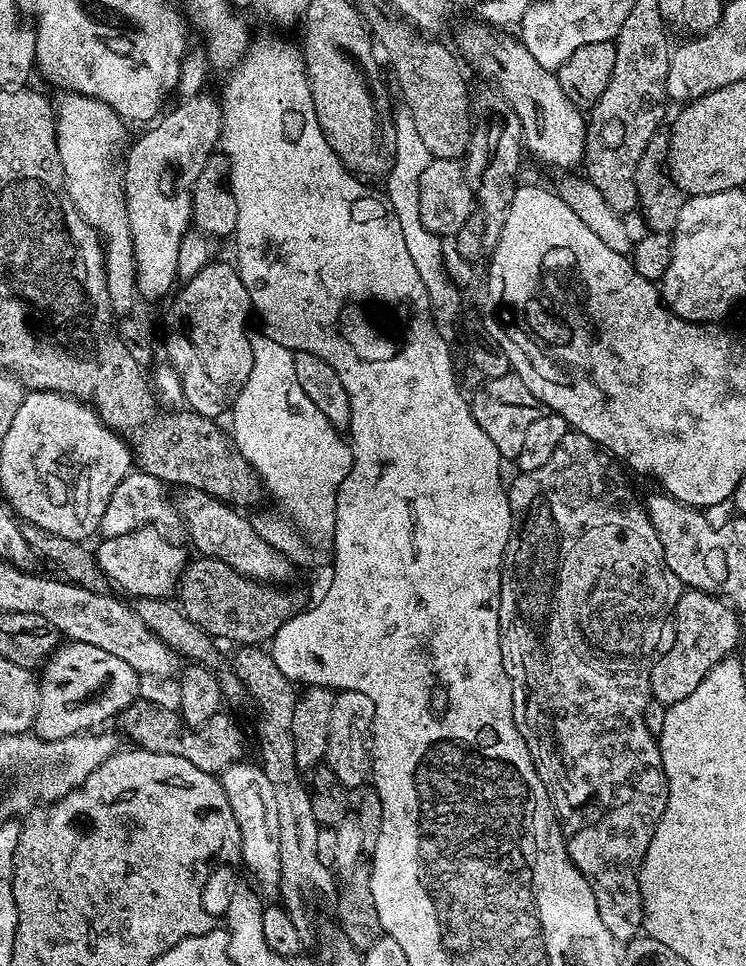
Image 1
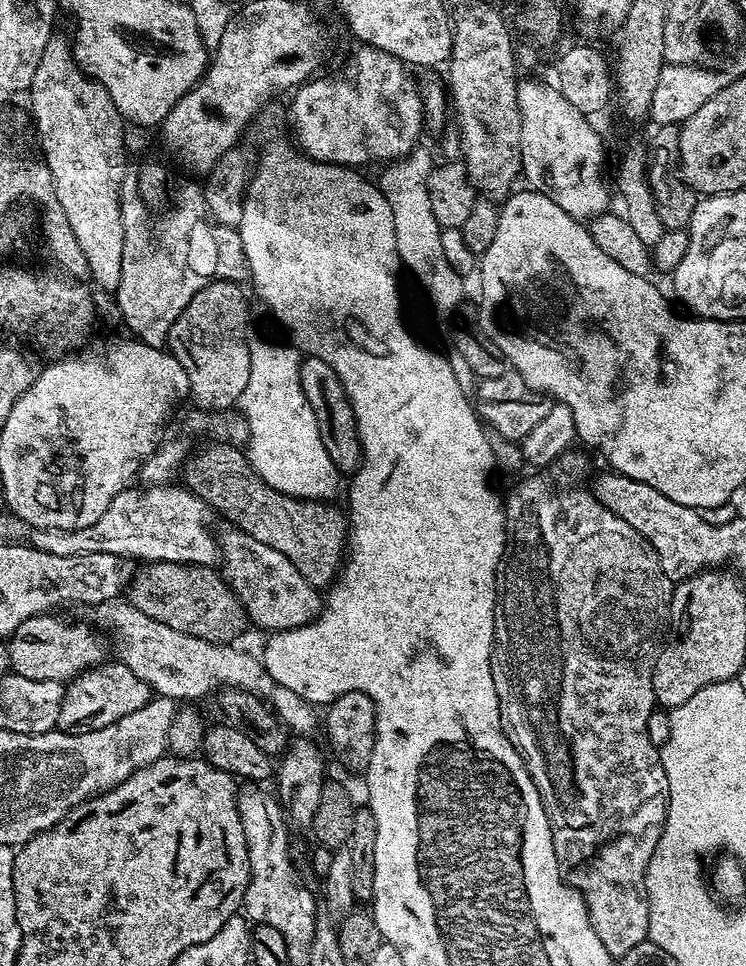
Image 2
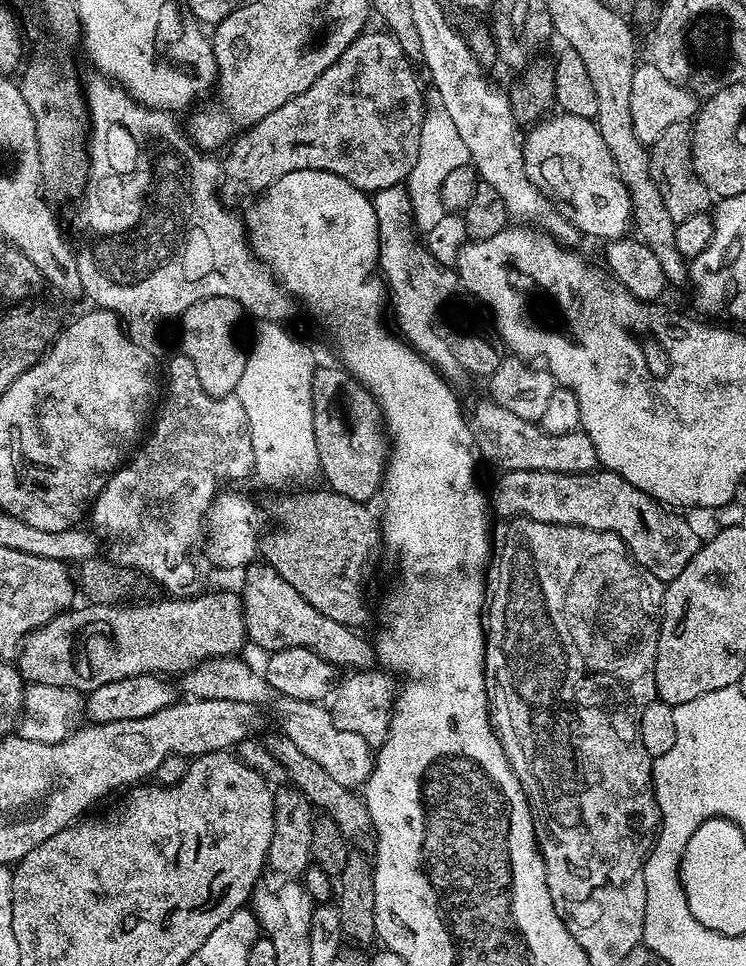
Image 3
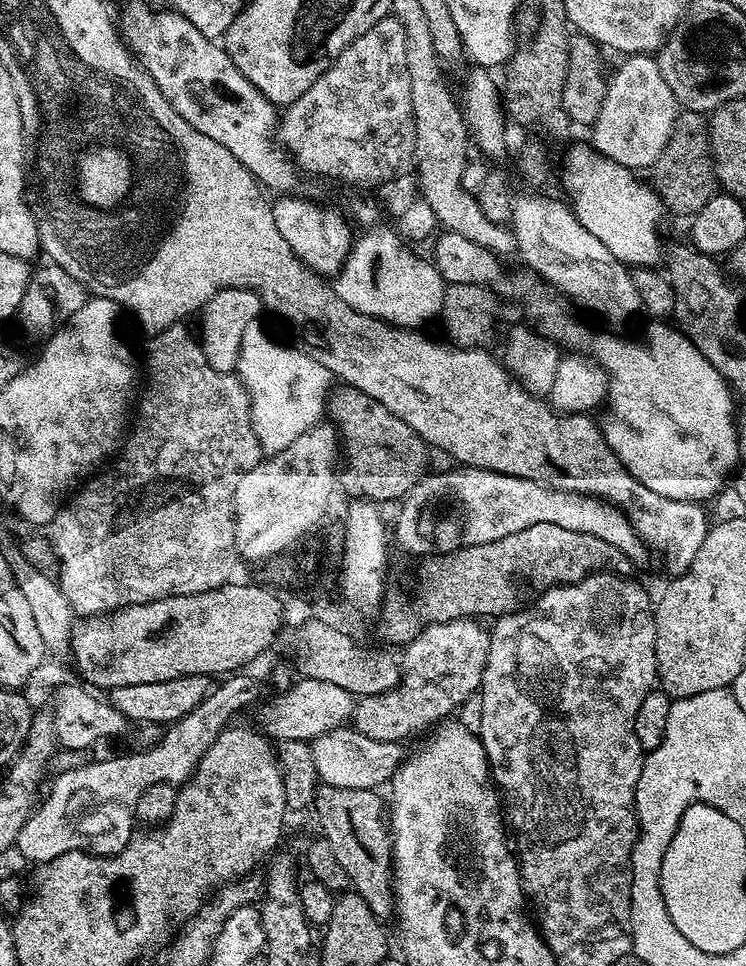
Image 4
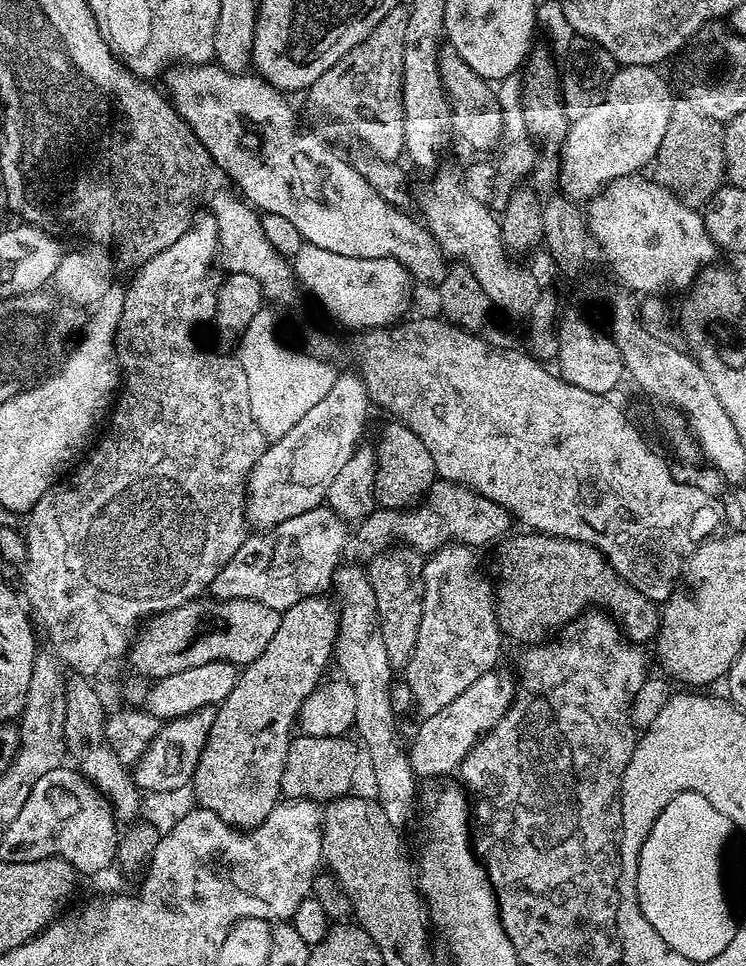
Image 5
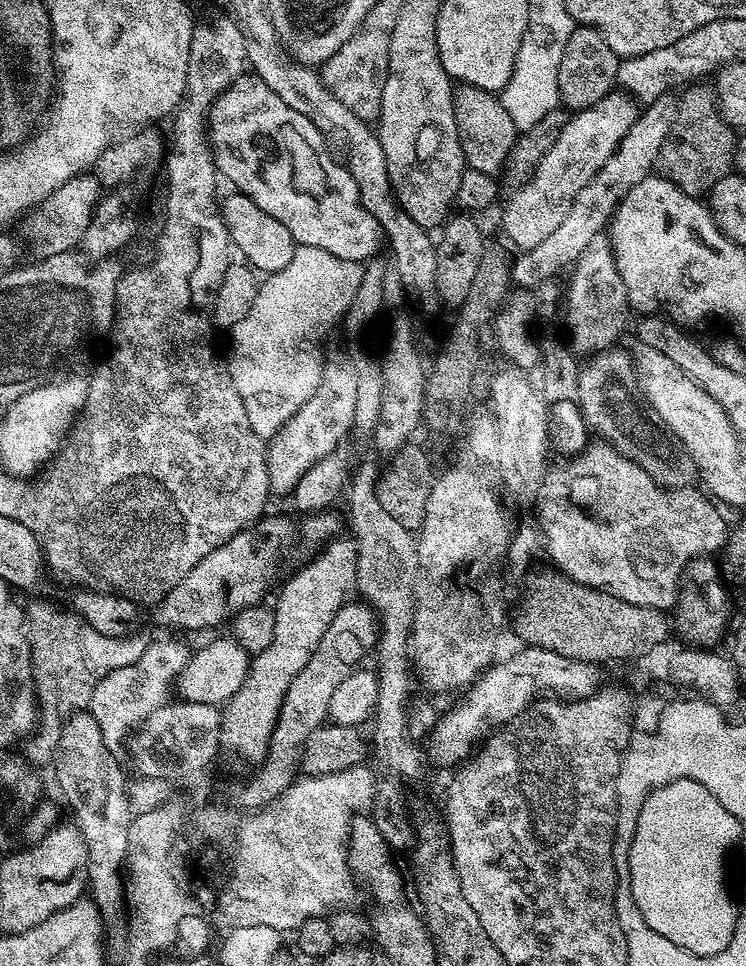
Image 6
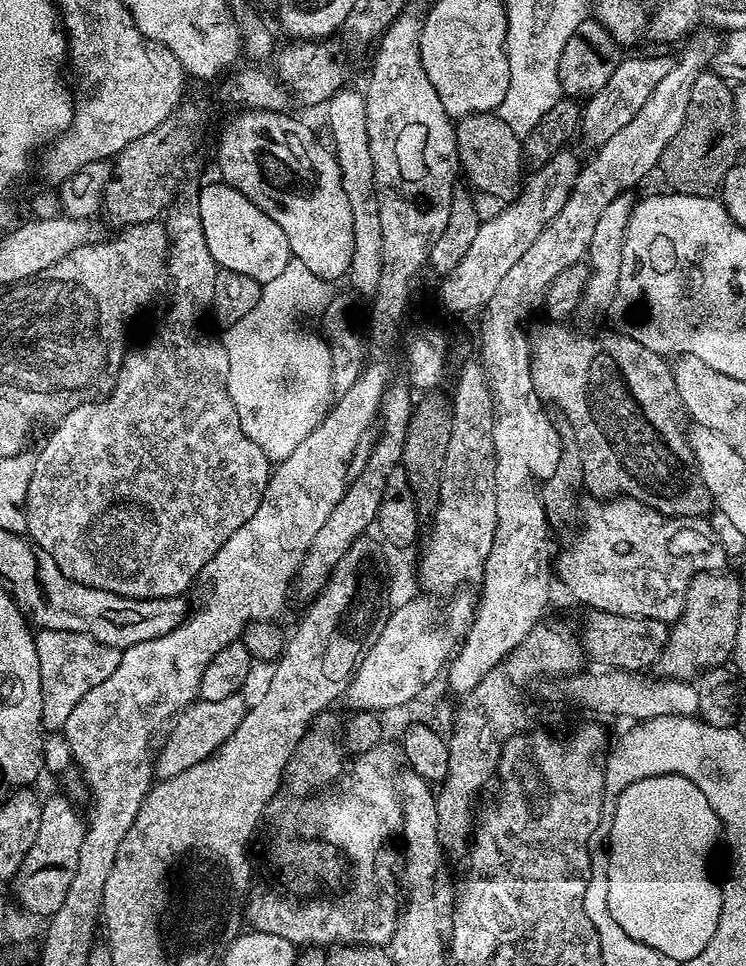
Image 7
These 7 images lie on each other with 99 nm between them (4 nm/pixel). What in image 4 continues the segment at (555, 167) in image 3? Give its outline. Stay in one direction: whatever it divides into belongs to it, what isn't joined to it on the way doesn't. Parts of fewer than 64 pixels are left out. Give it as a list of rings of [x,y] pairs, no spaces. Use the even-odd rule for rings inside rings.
[[[587,143],[576,144],[564,156],[564,188],[568,191],[567,199],[570,201],[570,207],[574,215],[578,218],[578,222],[582,222],[582,226],[586,226],[586,230],[590,230],[590,234],[594,234],[594,238],[598,238],[598,242],[602,242],[602,246],[606,246],[606,250],[610,250],[610,254],[614,254],[614,258],[620,260],[620,263],[625,266],[656,266],[656,263],[661,263],[662,252],[660,256],[660,219],[666,216],[664,203],[660,200],[660,195],[654,191],[651,183],[639,180],[637,173],[633,169],[622,166],[618,162],[614,162],[610,158],[601,156],[595,148]]]

